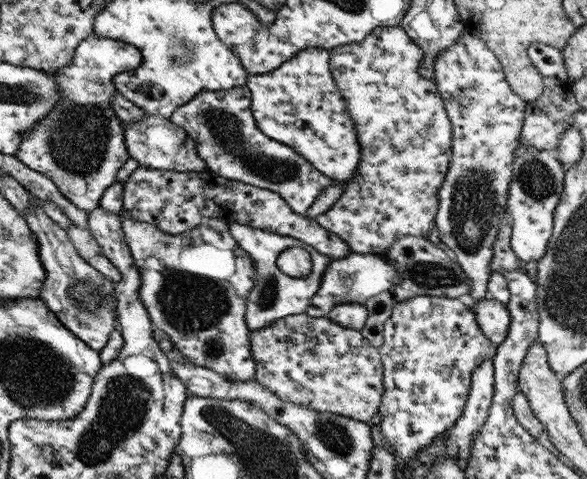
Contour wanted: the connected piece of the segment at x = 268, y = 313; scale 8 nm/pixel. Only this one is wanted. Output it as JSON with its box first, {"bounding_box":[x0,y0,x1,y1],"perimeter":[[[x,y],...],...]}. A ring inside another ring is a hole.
{"bounding_box":[229,223,331,331],"perimeter":[[[229,223],[229,227],[232,236],[236,238],[238,244],[241,245],[254,261],[257,272],[256,286],[249,292],[246,312],[247,324],[251,328],[251,331],[263,329],[267,325],[271,325],[275,320],[280,320],[287,316],[307,313],[313,297],[318,292],[318,289],[320,289],[322,277],[324,277],[324,272],[331,264],[331,259],[319,253],[313,246],[292,237],[283,237],[280,233],[255,229],[251,225],[241,225],[240,223]],[[290,247],[302,247],[310,253],[312,270],[307,277],[299,279],[289,277],[277,267],[277,257]]]}

